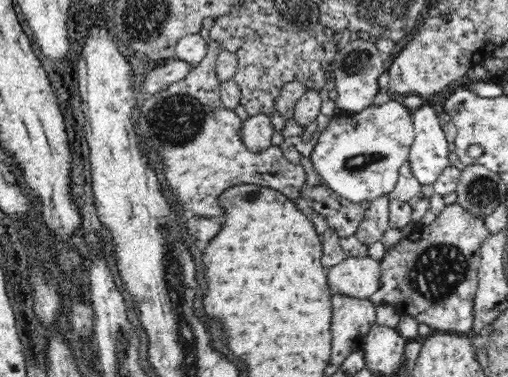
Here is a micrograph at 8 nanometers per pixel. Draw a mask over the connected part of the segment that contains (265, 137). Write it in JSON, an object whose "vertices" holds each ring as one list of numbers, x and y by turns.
{"vertices":[[256,114,243,121,240,137,251,153,261,153,271,147,274,131,269,115]]}

